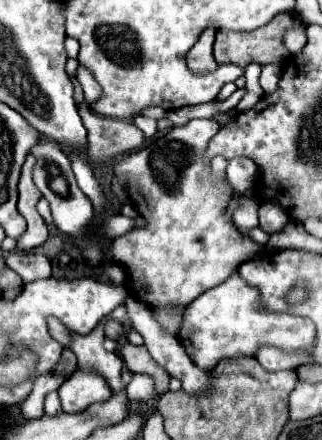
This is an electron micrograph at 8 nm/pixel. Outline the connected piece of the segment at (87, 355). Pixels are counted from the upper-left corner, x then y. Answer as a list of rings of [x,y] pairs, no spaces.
[[[105,318],[97,324],[97,328],[93,328],[93,332],[81,336],[77,332],[69,330],[69,348],[75,352],[77,356],[77,366],[81,368],[89,368],[93,372],[99,372],[107,378],[109,386],[113,392],[119,392],[123,386],[121,382],[121,370],[123,370],[123,360],[119,354],[115,352],[107,352],[103,348],[103,326],[105,326]]]

